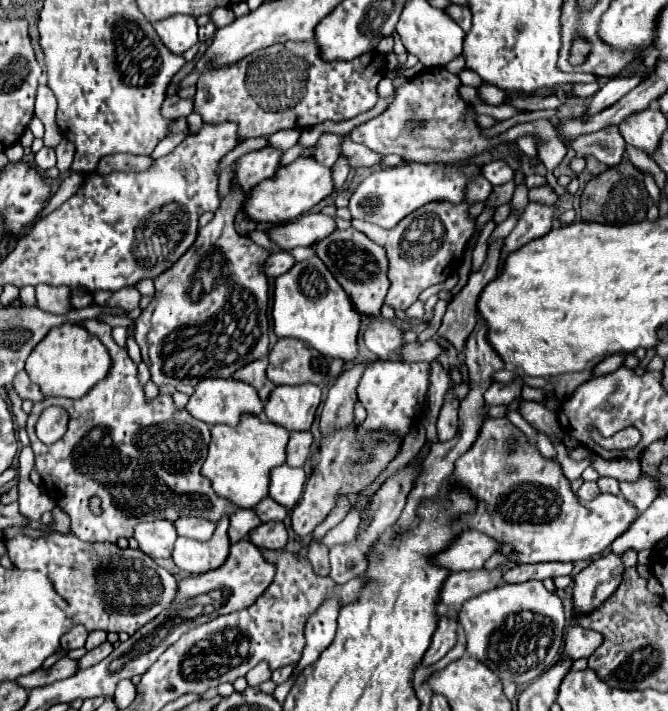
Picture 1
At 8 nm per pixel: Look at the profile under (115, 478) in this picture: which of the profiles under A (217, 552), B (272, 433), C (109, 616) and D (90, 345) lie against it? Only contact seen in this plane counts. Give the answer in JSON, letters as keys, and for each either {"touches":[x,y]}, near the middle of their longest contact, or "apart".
{"A":{"touches":[221,517]},"B":{"touches":[209,479]},"C":{"touches":[92,540]},"D":{"touches":[98,382]}}

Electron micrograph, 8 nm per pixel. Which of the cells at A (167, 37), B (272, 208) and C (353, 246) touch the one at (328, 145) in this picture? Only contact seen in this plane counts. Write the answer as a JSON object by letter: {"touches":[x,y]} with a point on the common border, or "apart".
{"A":"apart","B":{"touches":[321,163]},"C":"apart"}

